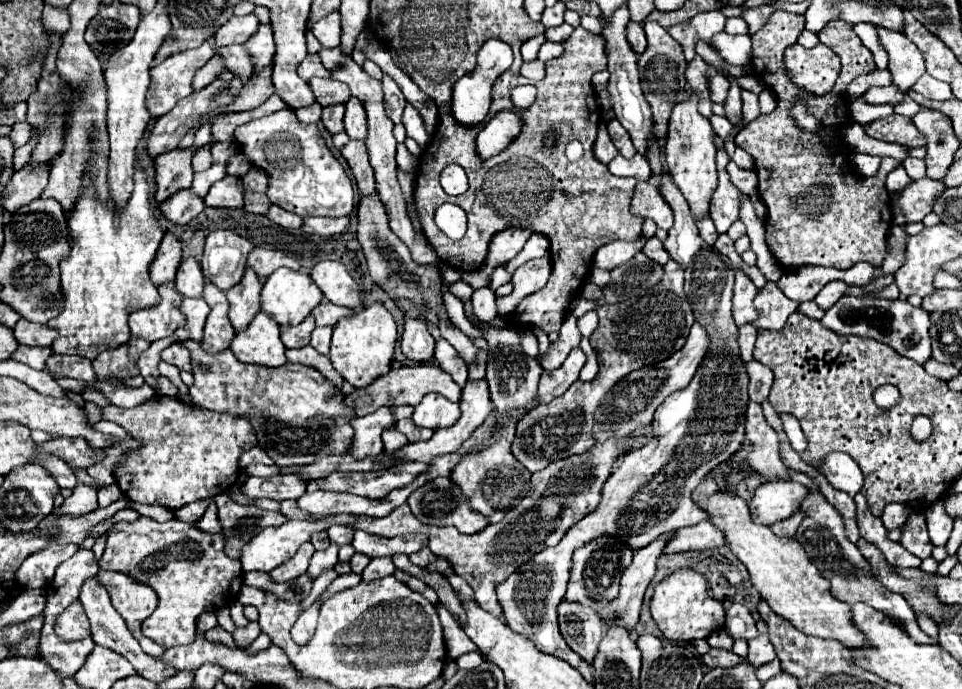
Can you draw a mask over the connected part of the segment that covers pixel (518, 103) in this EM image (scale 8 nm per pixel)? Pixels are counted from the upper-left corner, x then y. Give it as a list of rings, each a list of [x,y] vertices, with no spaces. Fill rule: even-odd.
[[[518,85],[518,87],[512,87],[510,99],[512,99],[512,103],[514,103],[516,109],[524,111],[524,109],[528,109],[536,101],[536,87],[534,85]]]

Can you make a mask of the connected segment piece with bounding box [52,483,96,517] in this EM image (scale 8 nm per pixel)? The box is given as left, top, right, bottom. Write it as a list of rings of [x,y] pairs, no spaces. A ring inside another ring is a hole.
[[[78,483],[74,487],[74,493],[64,499],[64,503],[60,507],[54,509],[54,517],[80,517],[84,513],[88,513],[92,509],[92,505],[96,503],[96,489]]]

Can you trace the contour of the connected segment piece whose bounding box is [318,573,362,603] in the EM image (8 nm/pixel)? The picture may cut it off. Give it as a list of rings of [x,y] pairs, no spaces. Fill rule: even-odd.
[[[348,573],[348,575],[340,575],[340,577],[336,577],[332,583],[330,583],[330,587],[322,593],[322,597],[318,599],[320,603],[324,603],[324,601],[328,601],[332,595],[336,595],[338,591],[344,591],[344,589],[350,589],[350,587],[354,587],[354,585],[358,585],[362,579],[360,579],[360,575],[356,575],[356,573]]]

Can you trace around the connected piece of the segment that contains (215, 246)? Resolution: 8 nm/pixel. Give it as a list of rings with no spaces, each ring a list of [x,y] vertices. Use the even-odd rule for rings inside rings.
[[[218,229],[206,237],[202,271],[218,289],[226,291],[238,283],[246,269],[246,257],[252,251],[252,243],[234,231]]]

